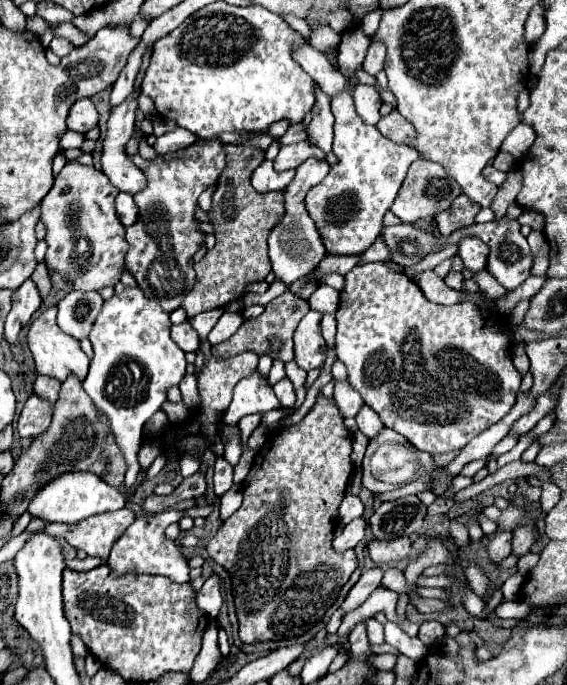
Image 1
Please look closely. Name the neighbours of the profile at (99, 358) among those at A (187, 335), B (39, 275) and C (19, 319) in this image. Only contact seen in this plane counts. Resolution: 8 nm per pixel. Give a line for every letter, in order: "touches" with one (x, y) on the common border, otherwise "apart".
A: touches (174, 341)
B: apart
C: apart

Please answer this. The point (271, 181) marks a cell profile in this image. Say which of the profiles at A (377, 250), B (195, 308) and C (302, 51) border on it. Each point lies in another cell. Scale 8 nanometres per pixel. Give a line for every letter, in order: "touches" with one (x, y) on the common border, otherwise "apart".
A: apart
B: touches (254, 187)
C: apart

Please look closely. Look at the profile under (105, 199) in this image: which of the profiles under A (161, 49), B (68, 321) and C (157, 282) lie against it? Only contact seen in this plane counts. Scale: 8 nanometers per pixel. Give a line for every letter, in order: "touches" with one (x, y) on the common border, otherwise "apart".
A: apart
B: touches (84, 290)
C: touches (126, 249)

